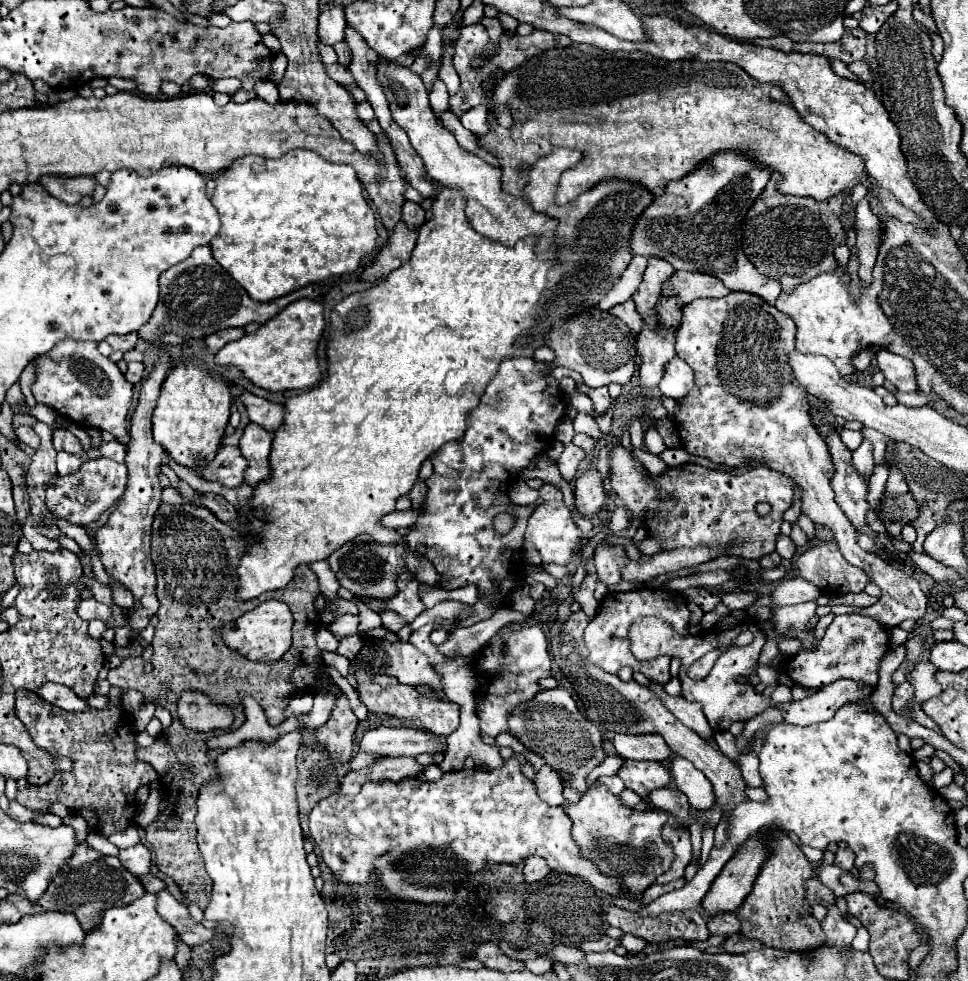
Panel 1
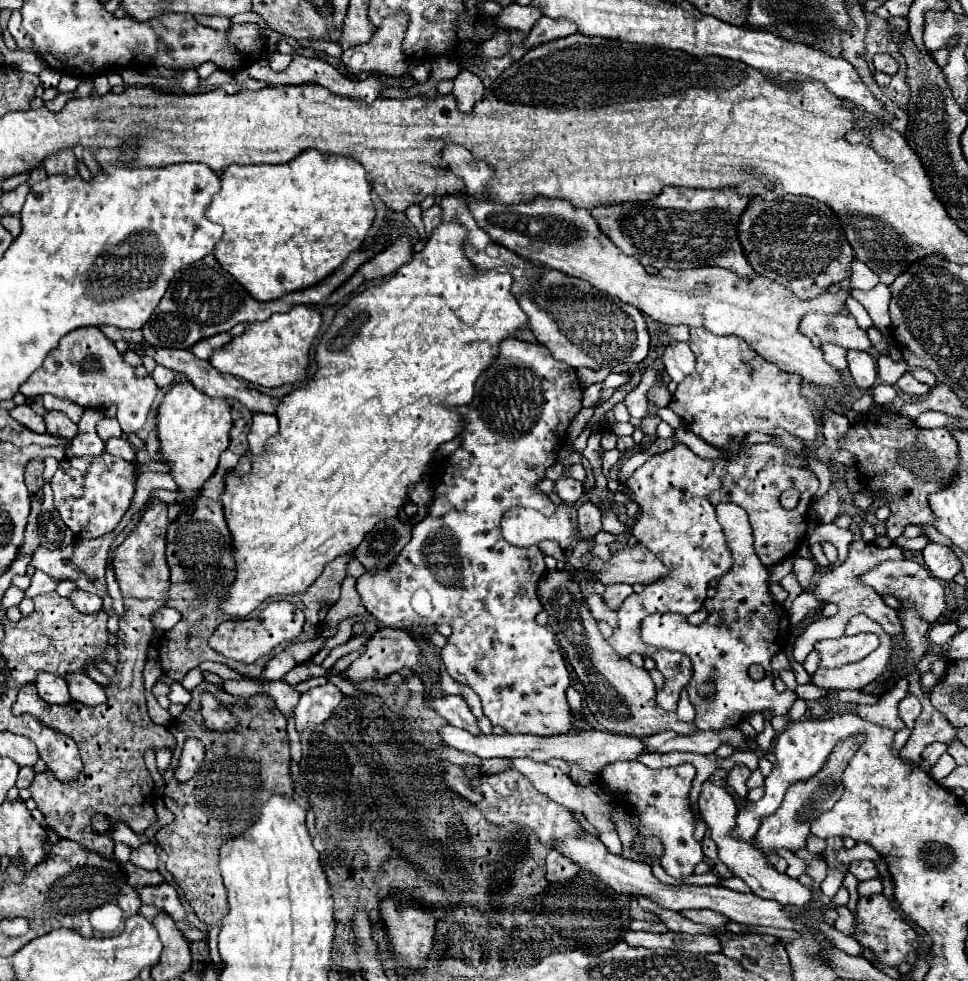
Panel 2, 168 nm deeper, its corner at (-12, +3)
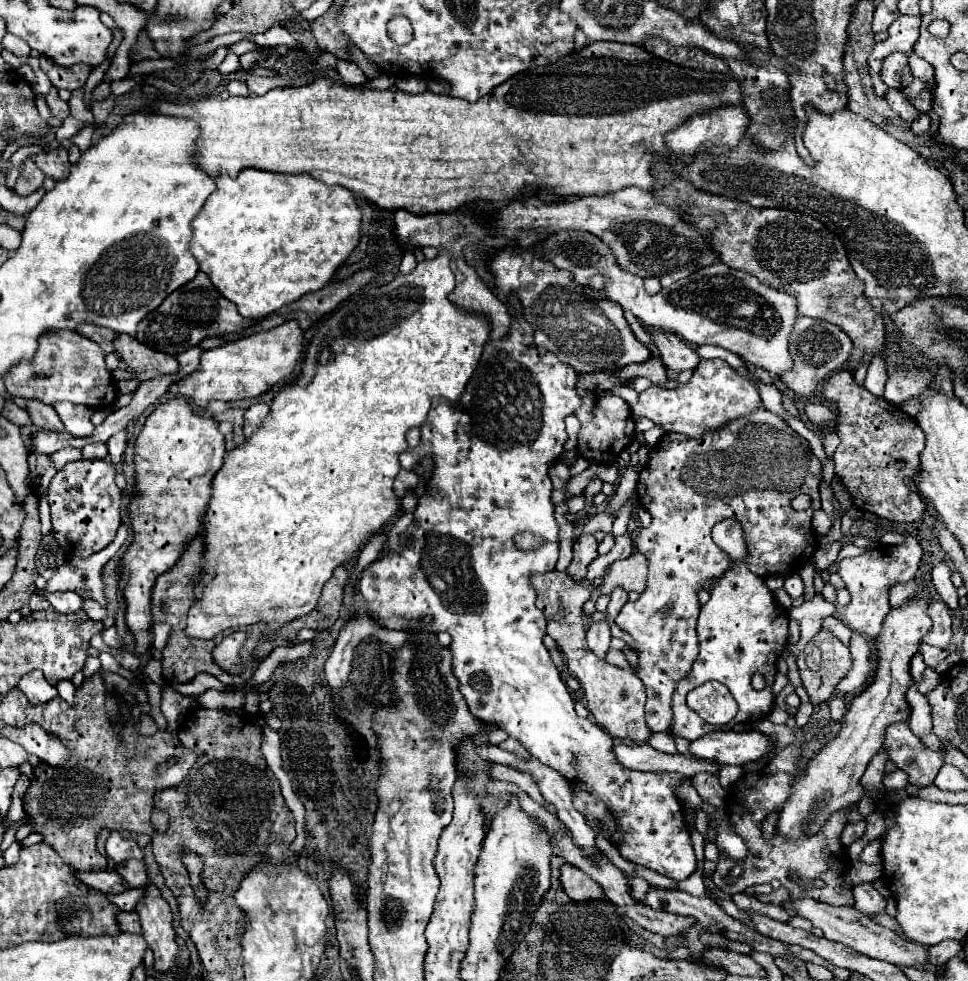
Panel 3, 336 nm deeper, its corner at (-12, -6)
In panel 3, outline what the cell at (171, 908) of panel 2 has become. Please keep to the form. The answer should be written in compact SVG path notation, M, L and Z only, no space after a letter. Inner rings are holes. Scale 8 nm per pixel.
M130 888L130 890L124 890L122 894L116 894L116 896L108 896L108 900L112 904L116 904L120 910L134 910L134 906L138 904L138 900L144 896L144 890L142 888Z

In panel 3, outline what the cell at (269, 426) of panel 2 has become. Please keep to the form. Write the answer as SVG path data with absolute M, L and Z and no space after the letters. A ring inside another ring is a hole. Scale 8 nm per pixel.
M264 402L254 404L246 410L246 414L244 414L244 436L246 438L248 438L248 434L256 432L262 426L262 420L268 416L268 412L270 412L270 406Z

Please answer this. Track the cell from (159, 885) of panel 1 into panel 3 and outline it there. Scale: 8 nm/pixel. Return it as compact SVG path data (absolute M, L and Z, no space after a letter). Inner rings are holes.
M102 870L102 872L76 872L76 878L94 888L100 890L104 894L120 894L124 892L124 884L120 882L120 874L116 874L114 870Z

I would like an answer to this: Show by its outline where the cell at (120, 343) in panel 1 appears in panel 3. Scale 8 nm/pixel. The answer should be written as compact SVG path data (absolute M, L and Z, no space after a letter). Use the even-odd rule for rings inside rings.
M80 324L78 328L76 328L76 332L78 334L82 334L82 336L86 336L86 338L90 338L90 340L94 340L106 354L108 352L114 352L114 332L110 332L108 328L100 328L100 326L92 326L92 324Z

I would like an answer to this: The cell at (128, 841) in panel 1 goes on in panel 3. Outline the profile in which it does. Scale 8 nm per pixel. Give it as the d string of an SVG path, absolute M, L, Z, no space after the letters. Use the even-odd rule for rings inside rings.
M112 832L106 840L106 854L110 856L110 860L114 860L116 864L136 858L142 860L144 852L138 848L138 844L132 838L124 838L122 832Z

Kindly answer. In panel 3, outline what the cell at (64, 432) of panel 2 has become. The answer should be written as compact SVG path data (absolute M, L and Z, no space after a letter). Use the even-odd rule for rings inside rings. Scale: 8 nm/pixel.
M26 400L26 412L32 418L32 424L44 428L44 430L64 430L62 420L58 418L56 410L52 406L46 406L40 400Z

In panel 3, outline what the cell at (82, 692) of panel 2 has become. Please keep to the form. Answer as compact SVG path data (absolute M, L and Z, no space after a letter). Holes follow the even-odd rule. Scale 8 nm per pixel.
M62 680L62 682L56 686L56 690L58 690L60 698L64 698L66 702L72 702L72 698L74 698L74 694L76 694L76 688L74 688L74 684L72 684L70 680Z

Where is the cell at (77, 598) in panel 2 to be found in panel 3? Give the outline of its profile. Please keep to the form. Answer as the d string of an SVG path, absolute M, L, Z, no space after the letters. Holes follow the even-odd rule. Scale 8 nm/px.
M36 592L50 602L50 606L62 614L78 612L82 608L82 598L76 592Z

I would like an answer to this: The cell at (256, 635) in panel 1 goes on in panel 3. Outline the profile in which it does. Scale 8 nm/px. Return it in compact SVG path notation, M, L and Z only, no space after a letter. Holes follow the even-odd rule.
M232 632L230 636L226 636L226 638L214 648L214 652L212 652L212 654L214 654L214 660L216 660L224 670L238 674L238 672L242 670L238 652L240 652L240 646L244 644L244 640L246 640L244 632Z

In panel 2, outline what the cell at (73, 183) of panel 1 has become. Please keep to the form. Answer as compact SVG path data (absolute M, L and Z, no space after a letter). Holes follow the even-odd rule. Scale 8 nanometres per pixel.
M68 149L68 153L48 155L48 161L44 161L44 169L46 169L48 175L68 175L68 177L78 175L76 157L74 157L74 153L70 149Z

